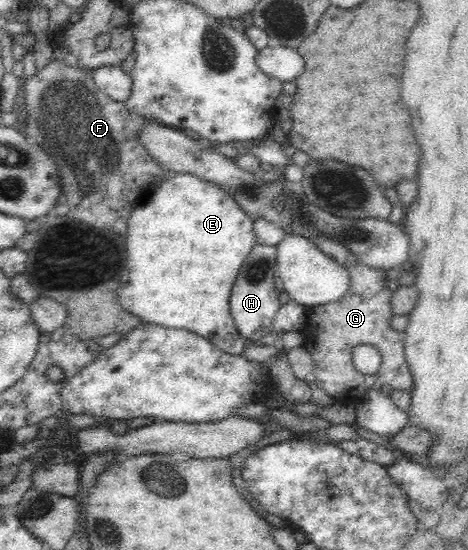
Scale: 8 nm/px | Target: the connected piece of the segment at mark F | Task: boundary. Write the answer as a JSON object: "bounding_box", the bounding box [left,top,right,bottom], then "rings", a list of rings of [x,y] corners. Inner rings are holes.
{"bounding_box":[24,54,169,236],"rings":[[[57,54],[44,68],[37,70],[27,78],[24,83],[24,100],[26,104],[26,128],[25,137],[32,144],[35,144],[42,152],[45,152],[52,162],[55,162],[58,169],[60,178],[59,185],[61,186],[61,200],[68,206],[68,216],[70,218],[76,218],[78,221],[82,221],[90,226],[106,229],[109,231],[118,232],[120,236],[124,236],[127,232],[127,220],[130,213],[139,205],[144,205],[148,200],[151,192],[154,192],[158,185],[163,182],[169,175],[166,169],[159,166],[156,159],[148,153],[148,149],[144,147],[142,139],[140,139],[140,132],[146,124],[150,124],[150,120],[146,117],[131,113],[123,101],[117,101],[110,99],[108,95],[97,87],[97,84],[93,81],[93,78],[89,75],[89,71],[81,68],[80,66],[69,66],[66,62],[61,60],[59,54]]]}

